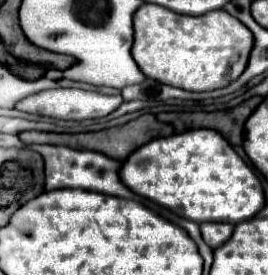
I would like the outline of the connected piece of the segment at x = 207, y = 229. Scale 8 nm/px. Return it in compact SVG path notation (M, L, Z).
M202 223L200 231L202 231L202 239L206 241L206 245L216 249L230 239L234 225L230 225L230 223Z

